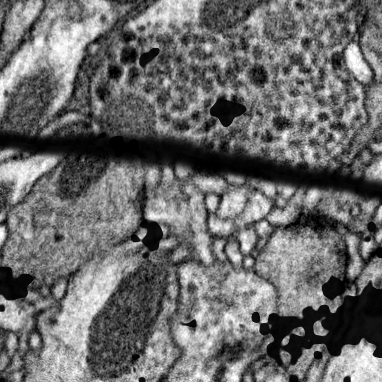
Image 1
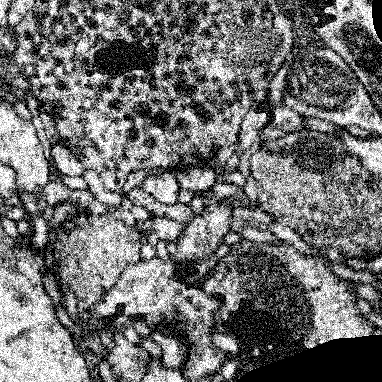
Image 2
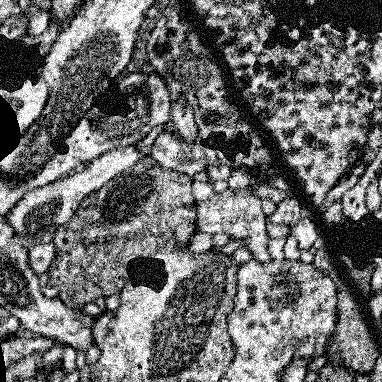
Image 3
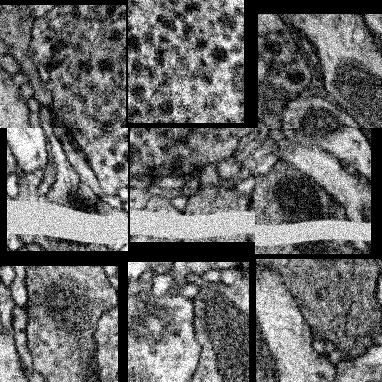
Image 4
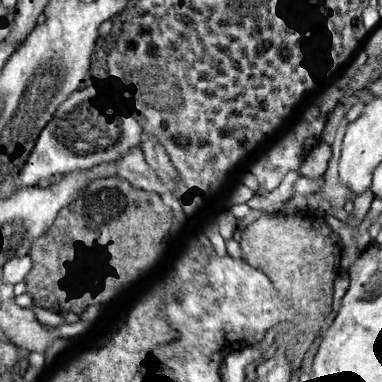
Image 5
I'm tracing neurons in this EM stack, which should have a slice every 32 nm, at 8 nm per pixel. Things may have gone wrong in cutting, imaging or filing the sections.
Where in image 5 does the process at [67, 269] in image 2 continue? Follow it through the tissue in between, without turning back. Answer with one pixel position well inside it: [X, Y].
[296, 252]

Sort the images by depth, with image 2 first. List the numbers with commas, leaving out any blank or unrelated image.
2, 5, 1, 3, 4

